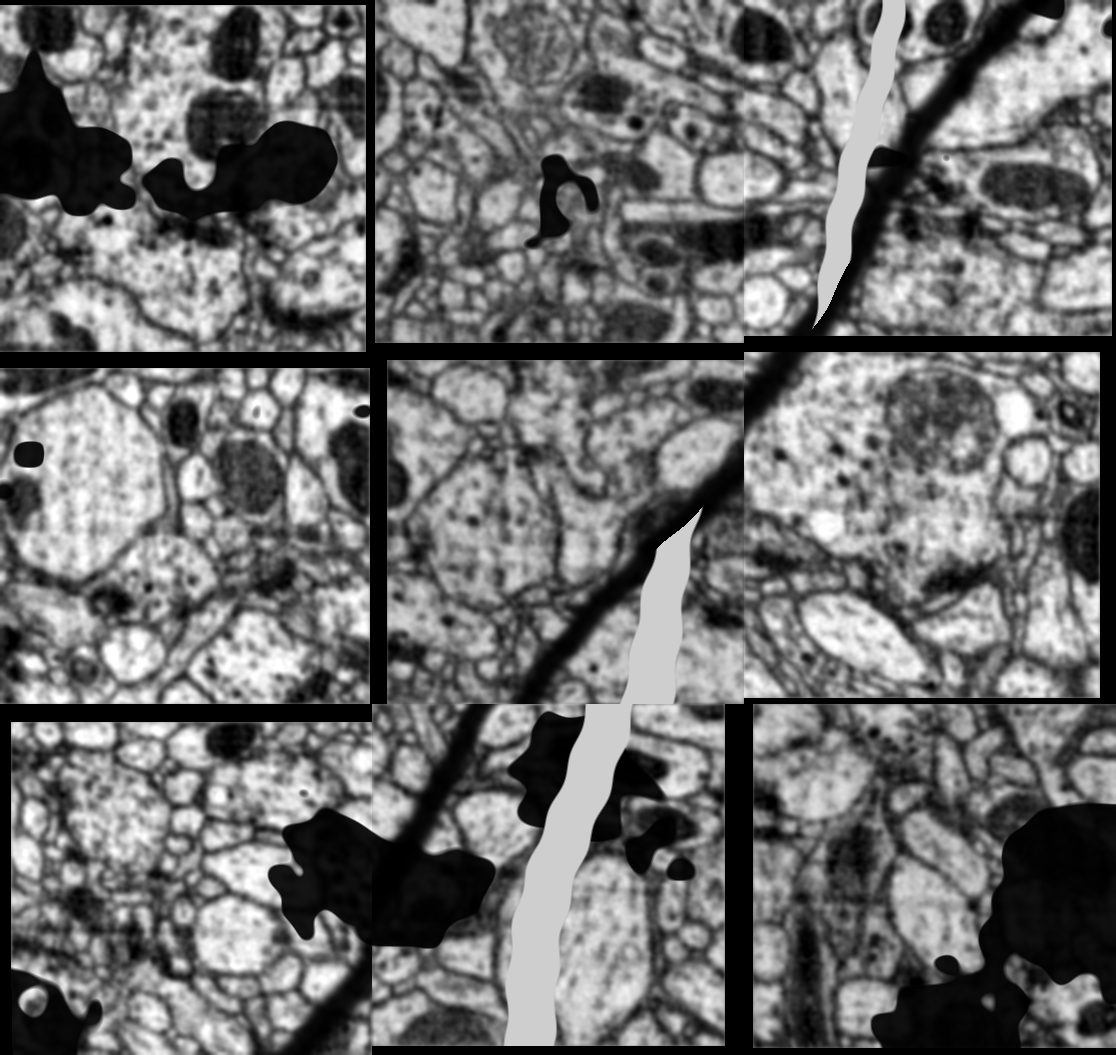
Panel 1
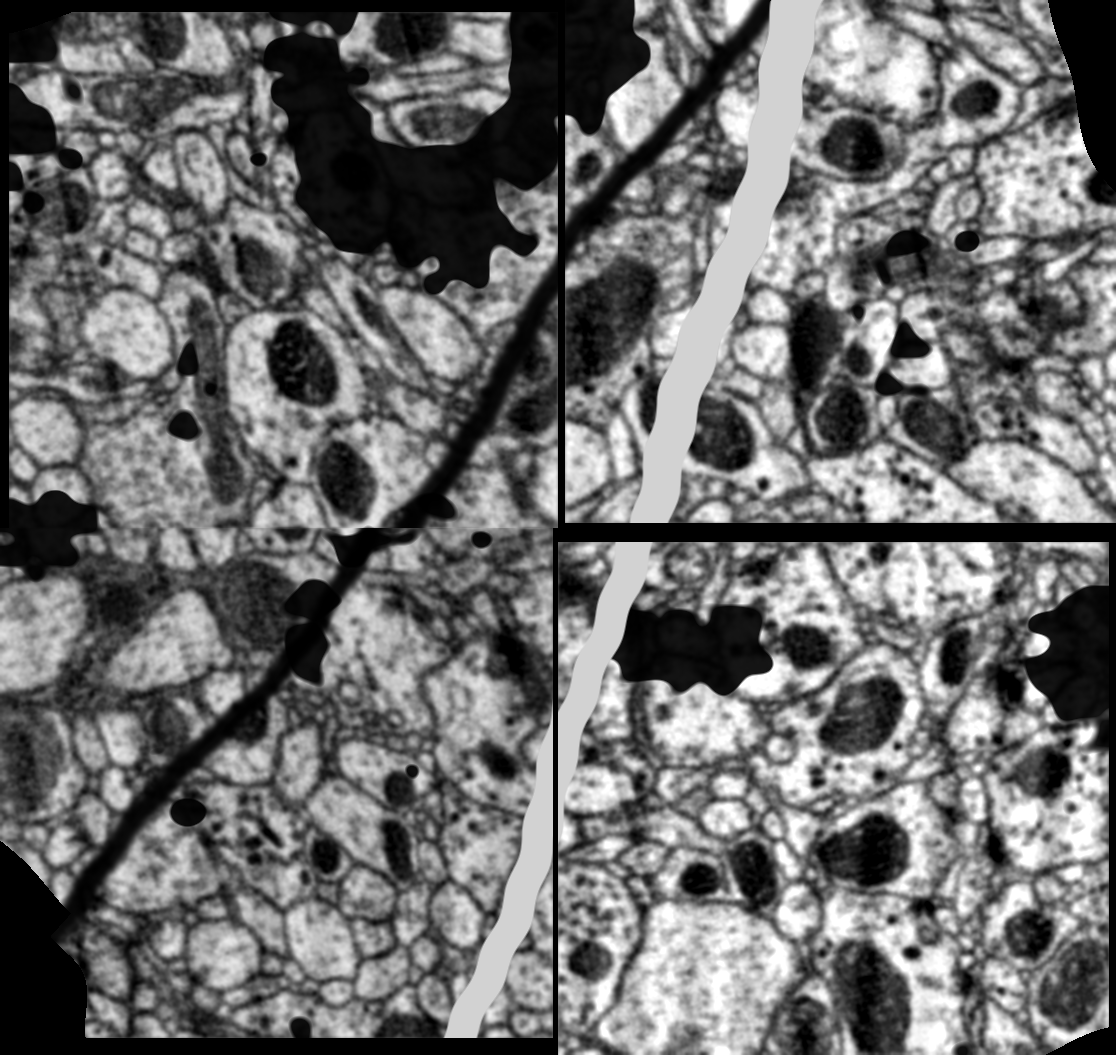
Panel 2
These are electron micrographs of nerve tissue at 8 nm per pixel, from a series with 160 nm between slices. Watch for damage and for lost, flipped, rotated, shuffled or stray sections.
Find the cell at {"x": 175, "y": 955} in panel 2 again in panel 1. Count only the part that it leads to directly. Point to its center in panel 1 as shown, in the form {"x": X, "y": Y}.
{"x": 288, "y": 1011}

